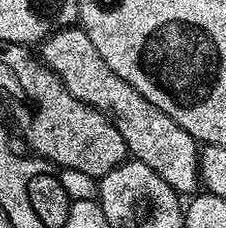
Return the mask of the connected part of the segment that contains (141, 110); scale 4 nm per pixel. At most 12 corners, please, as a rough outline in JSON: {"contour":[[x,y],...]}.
{"contour":[[82,27],[42,42],[43,64],[111,119],[134,160],[180,195],[200,146],[97,55]]}

